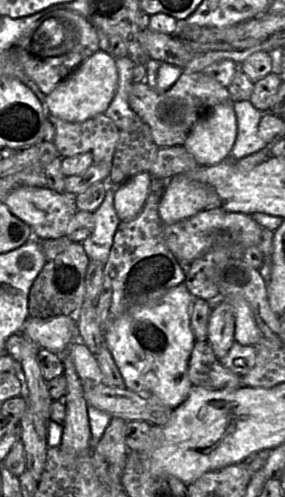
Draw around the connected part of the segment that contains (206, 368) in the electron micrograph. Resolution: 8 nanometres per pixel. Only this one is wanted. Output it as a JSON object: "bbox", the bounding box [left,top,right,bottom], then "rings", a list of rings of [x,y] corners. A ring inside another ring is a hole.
{"bbox":[188,341,242,390],"rings":[[[196,341],[189,359],[188,376],[193,386],[207,390],[242,386],[241,375],[224,367],[207,341]]]}

